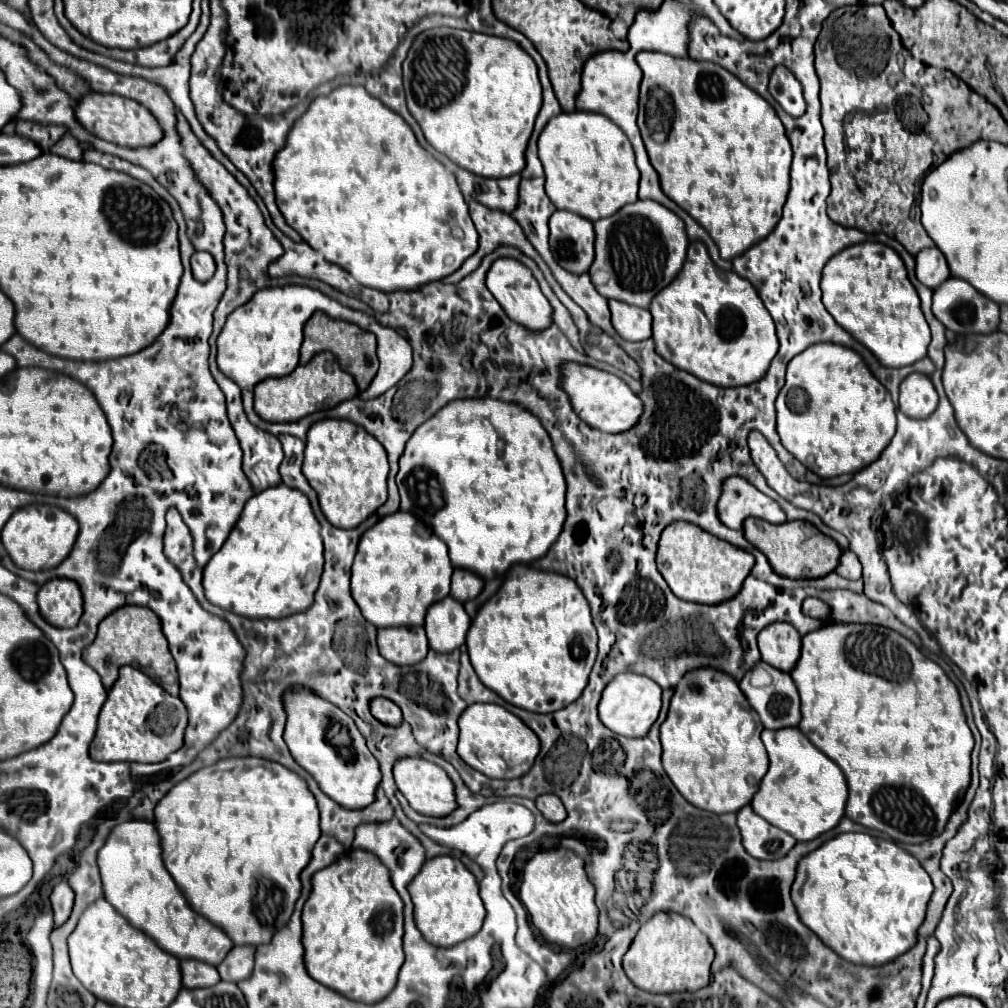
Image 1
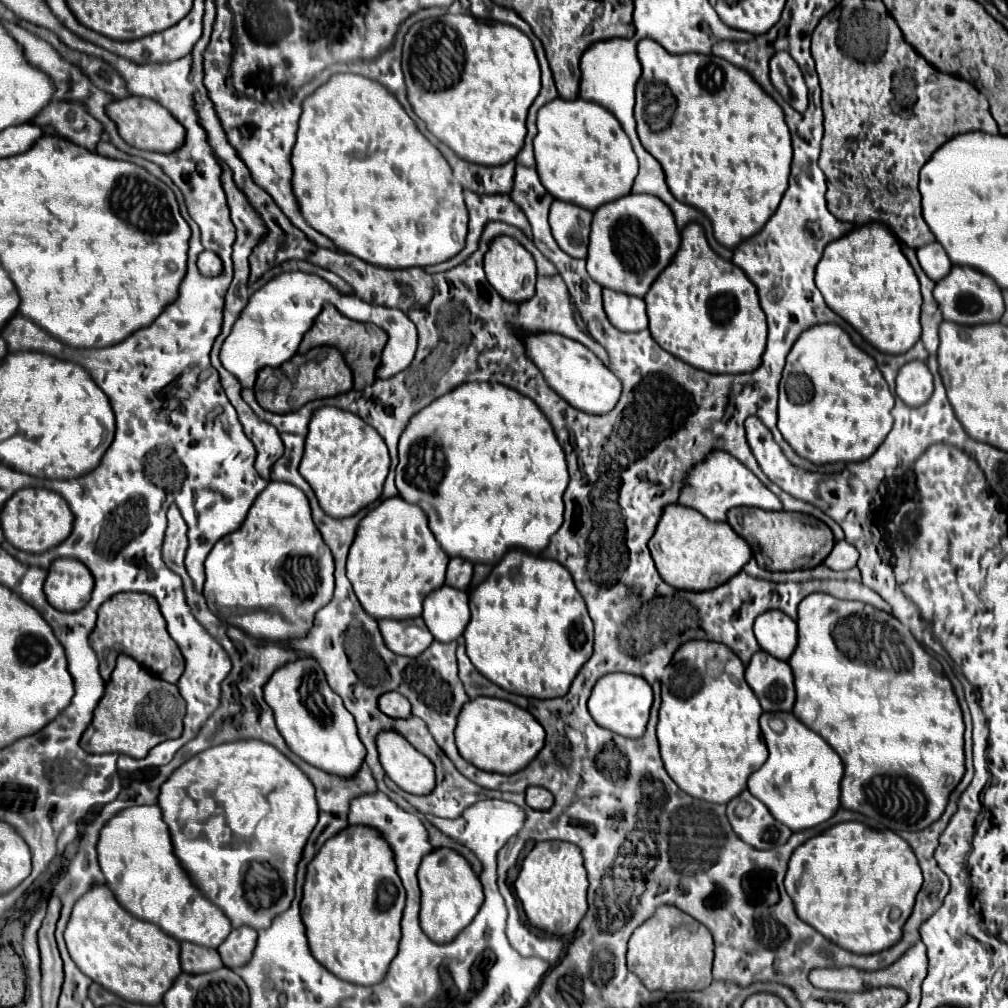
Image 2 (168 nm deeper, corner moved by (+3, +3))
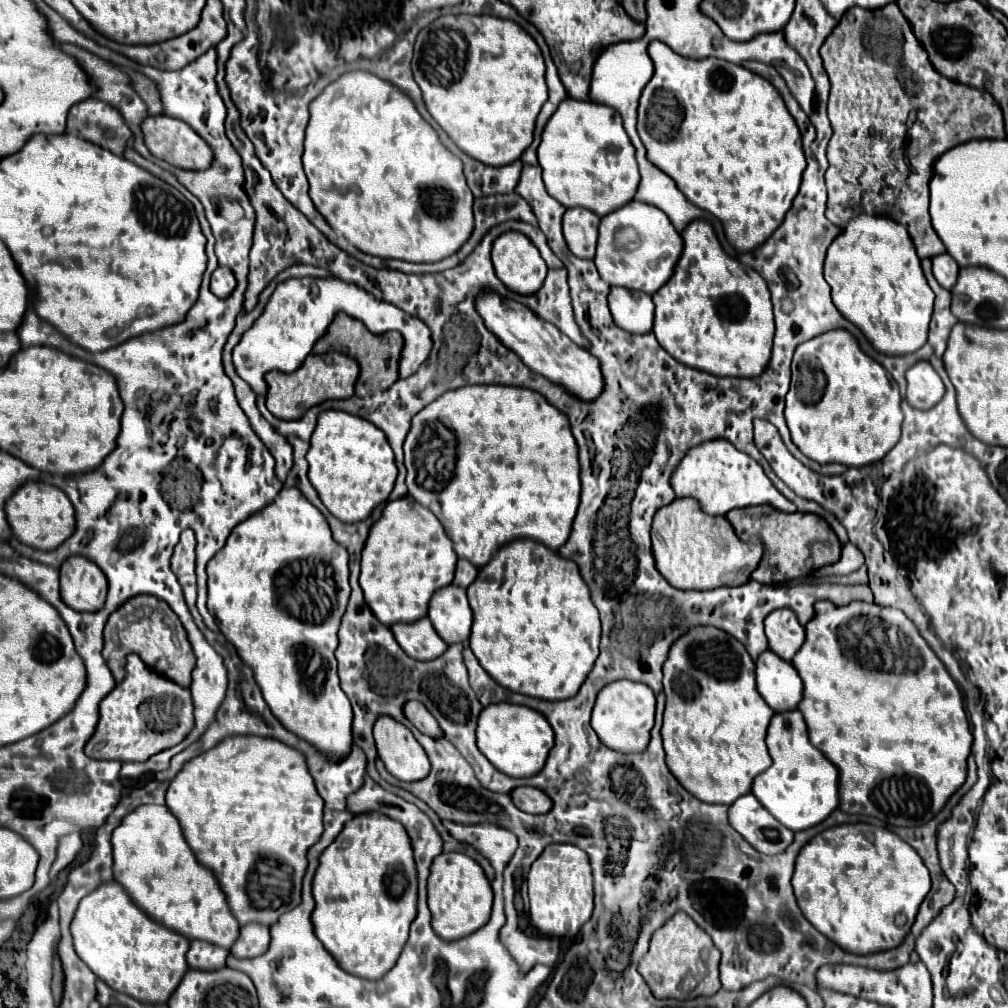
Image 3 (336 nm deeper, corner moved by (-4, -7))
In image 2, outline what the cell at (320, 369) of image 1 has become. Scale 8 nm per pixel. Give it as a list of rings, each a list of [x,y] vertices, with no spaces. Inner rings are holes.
[[[319,346],[319,348],[309,350],[303,356],[297,354],[295,358],[291,358],[287,364],[283,364],[277,370],[273,368],[261,370],[257,398],[265,410],[285,414],[285,412],[299,410],[311,400],[343,394],[343,392],[349,392],[351,388],[353,388],[353,376],[341,352],[337,352],[337,348],[331,348],[331,346]]]

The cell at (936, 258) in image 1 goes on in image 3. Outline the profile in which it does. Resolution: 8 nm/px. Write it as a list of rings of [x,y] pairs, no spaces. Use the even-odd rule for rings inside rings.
[[[940,254],[940,256],[934,256],[932,258],[932,270],[934,270],[934,276],[938,280],[940,286],[944,286],[946,290],[952,290],[956,280],[958,280],[958,270],[960,266],[956,264],[956,260],[948,254]]]

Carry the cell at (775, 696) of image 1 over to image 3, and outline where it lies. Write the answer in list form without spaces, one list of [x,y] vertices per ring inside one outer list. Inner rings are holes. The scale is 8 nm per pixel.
[[[764,650],[756,665],[756,686],[774,712],[796,710],[802,698],[802,680],[796,668],[772,650]]]

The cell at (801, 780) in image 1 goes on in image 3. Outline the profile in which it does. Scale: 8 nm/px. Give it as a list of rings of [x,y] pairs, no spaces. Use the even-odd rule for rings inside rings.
[[[800,710],[774,714],[768,726],[766,744],[772,766],[758,774],[752,784],[752,794],[758,802],[792,832],[806,830],[830,816],[838,806],[838,768],[812,746]]]

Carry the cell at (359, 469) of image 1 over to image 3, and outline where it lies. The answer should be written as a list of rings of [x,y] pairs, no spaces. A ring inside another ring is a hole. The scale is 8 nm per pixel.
[[[324,410],[318,416],[306,460],[310,464],[308,478],[322,504],[342,522],[360,522],[368,518],[380,502],[388,500],[398,474],[394,452],[384,432],[372,422],[344,410]]]

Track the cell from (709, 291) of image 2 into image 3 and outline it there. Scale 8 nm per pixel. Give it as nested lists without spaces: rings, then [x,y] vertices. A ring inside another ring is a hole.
[[[704,218],[692,220],[682,230],[682,240],[684,252],[674,268],[672,278],[652,296],[656,304],[654,334],[660,346],[678,362],[702,372],[712,372],[714,376],[760,376],[770,360],[774,338],[774,314],[766,280],[754,268],[744,266],[736,258],[728,256],[712,224]]]

